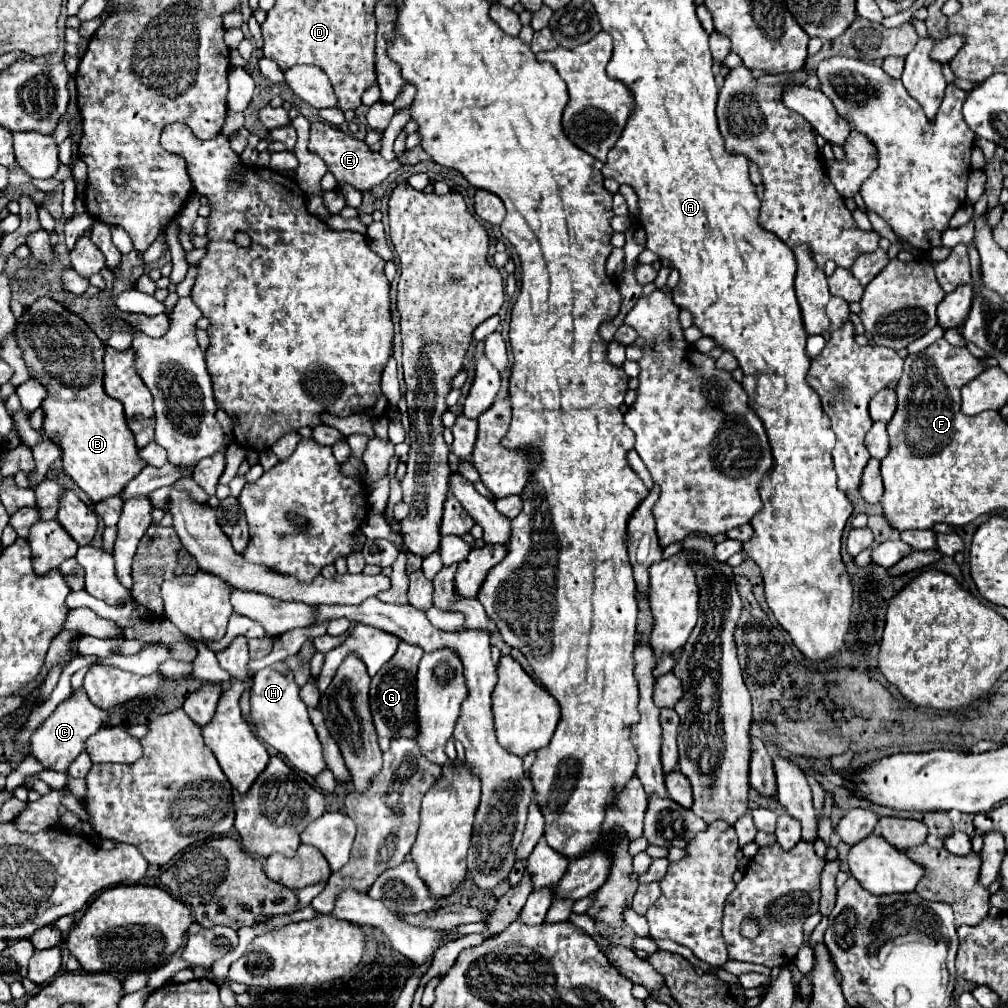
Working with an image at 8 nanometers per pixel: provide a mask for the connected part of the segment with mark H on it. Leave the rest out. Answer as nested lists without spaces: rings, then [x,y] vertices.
[[[277,662],[259,670],[251,686],[251,720],[257,728],[257,736],[283,754],[293,770],[317,776],[325,770],[325,760],[321,754],[321,742],[317,740],[315,728],[309,720],[305,702],[299,698],[299,686],[293,678],[291,668],[285,662]]]

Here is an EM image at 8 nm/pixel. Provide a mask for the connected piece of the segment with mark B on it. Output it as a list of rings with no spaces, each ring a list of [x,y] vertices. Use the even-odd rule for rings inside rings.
[[[41,296],[33,306],[25,308],[17,328],[15,328],[17,346],[23,352],[25,368],[29,370],[29,378],[37,380],[45,390],[47,398],[41,402],[43,410],[43,432],[51,436],[51,440],[61,448],[61,460],[65,474],[93,500],[103,500],[109,496],[119,496],[125,484],[135,478],[141,468],[147,466],[137,454],[135,438],[127,428],[123,406],[119,400],[111,398],[103,390],[103,354],[105,344],[97,338],[97,334],[83,322],[75,312],[67,310],[63,304],[55,302],[51,296]]]

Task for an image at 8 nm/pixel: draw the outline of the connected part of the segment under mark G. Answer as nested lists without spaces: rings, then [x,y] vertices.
[[[401,642],[399,652],[371,678],[369,700],[371,700],[371,714],[373,724],[377,728],[379,738],[417,738],[419,722],[417,722],[417,708],[415,708],[415,674],[417,664],[423,656],[423,650],[417,644]]]

